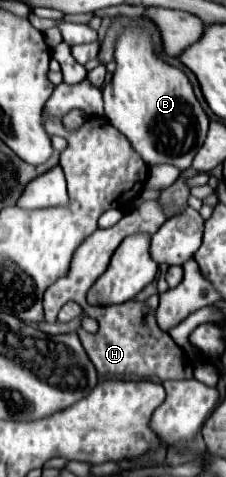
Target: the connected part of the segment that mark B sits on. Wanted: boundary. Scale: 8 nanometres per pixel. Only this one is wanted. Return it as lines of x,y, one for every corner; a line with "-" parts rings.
127,25
119,31
115,63
117,69
111,83
103,87
105,117
109,123
131,141
147,165
171,163
187,169
201,149
209,127
209,117
199,105
189,77
157,57
151,31
141,25

